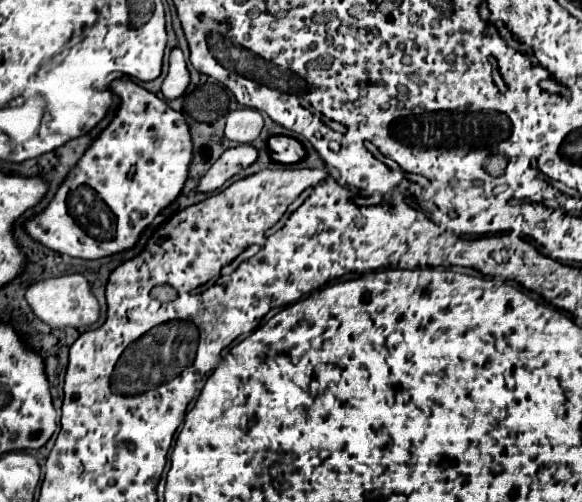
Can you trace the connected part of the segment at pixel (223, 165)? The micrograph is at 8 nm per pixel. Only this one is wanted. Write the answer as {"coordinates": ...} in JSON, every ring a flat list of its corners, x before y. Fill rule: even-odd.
{"coordinates":[[240,144,236,148,228,148,216,164,206,172,206,176,200,180,198,190,200,192,212,192,218,190,226,180,236,176,240,170,254,164,258,158,258,150,250,144]]}

